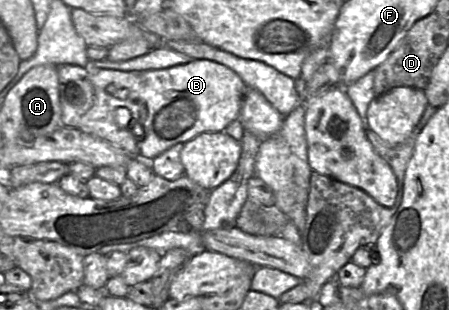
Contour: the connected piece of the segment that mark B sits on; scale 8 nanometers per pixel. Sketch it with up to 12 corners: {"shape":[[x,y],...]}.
{"shape":[[207,59],[90,69],[77,128],[150,163],[239,118],[247,85]]}

